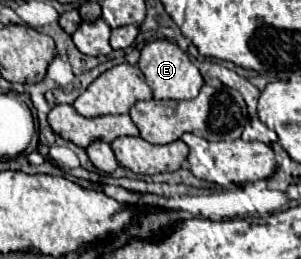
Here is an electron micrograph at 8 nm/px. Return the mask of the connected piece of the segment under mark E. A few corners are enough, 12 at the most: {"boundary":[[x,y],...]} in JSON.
{"boundary":[[168,40],[140,52],[156,100],[190,100],[204,86],[188,54]]}

